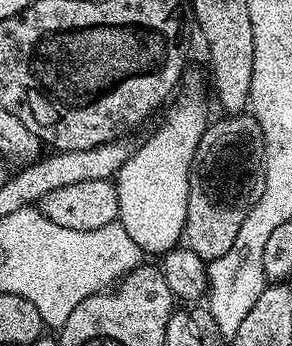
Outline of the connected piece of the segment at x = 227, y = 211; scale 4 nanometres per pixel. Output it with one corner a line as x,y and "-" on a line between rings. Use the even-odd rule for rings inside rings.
228,114
220,119
224,120
209,123
190,166
186,226
182,237
186,247
205,262
222,258
222,254
234,246
234,238
238,238
246,214
250,214
264,192
264,139
256,117

